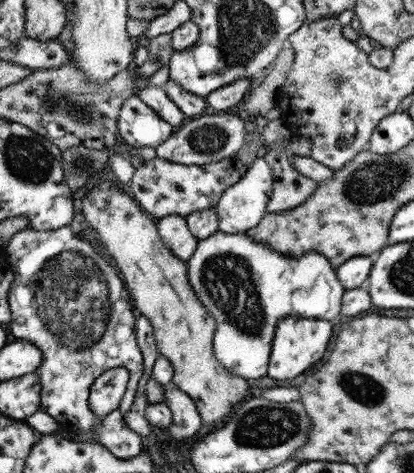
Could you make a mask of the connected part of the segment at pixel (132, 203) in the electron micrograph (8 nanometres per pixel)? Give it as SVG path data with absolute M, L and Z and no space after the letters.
M112 181L97 182L94 187L84 195L82 202L82 211L87 226L96 231L100 237L102 246L106 248L108 254L114 258L120 275L125 276L125 288L129 291L131 301L136 305L150 324L153 326L154 338L164 362L173 366L172 382L183 390L190 398L193 398L194 404L202 418L203 424L208 428L226 420L226 416L232 415L232 408L236 404L244 402L248 395L248 380L236 376L233 372L226 370L213 351L213 336L216 332L216 323L188 284L188 264L187 261L176 258L172 250L162 242L158 234L157 222L147 214L139 204L131 197L125 188L120 188L119 184Z

